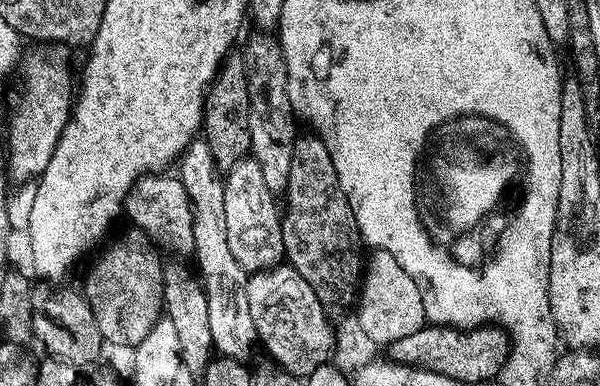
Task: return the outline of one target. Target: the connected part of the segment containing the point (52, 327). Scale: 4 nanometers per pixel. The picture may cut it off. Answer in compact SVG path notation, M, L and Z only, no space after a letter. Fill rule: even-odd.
M39 285L33 293L33 329L32 336L43 342L48 356L65 361L77 369L84 369L105 348L101 329L97 327L97 317L89 309L89 301L78 290L58 291L55 285Z

